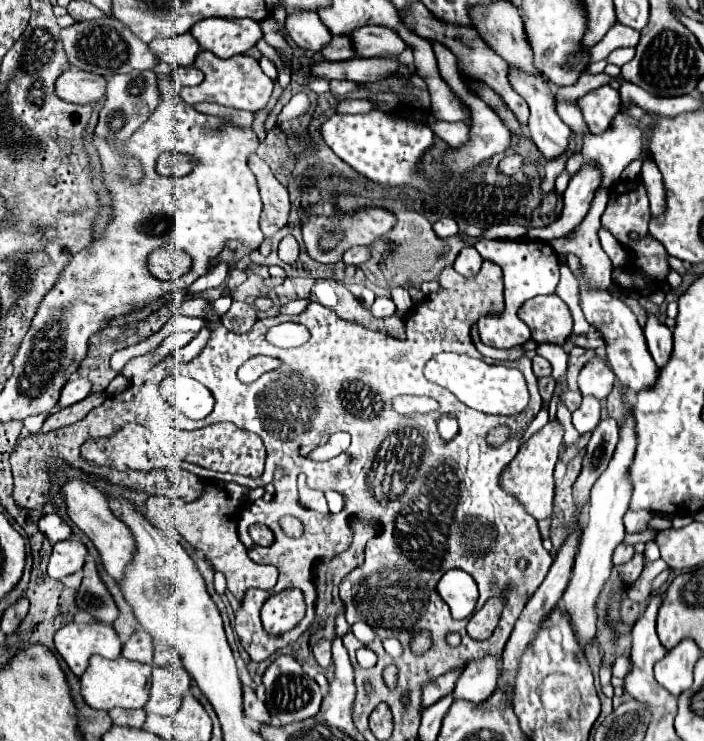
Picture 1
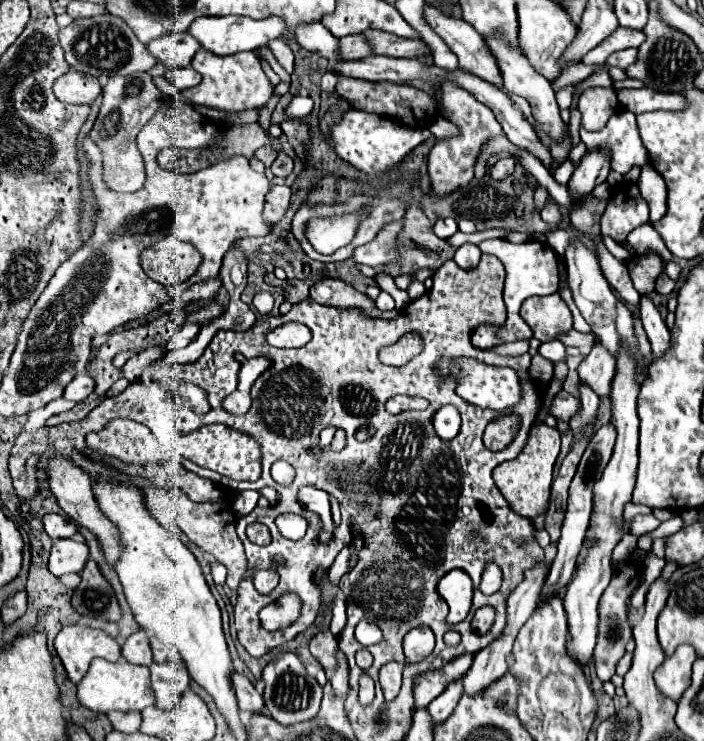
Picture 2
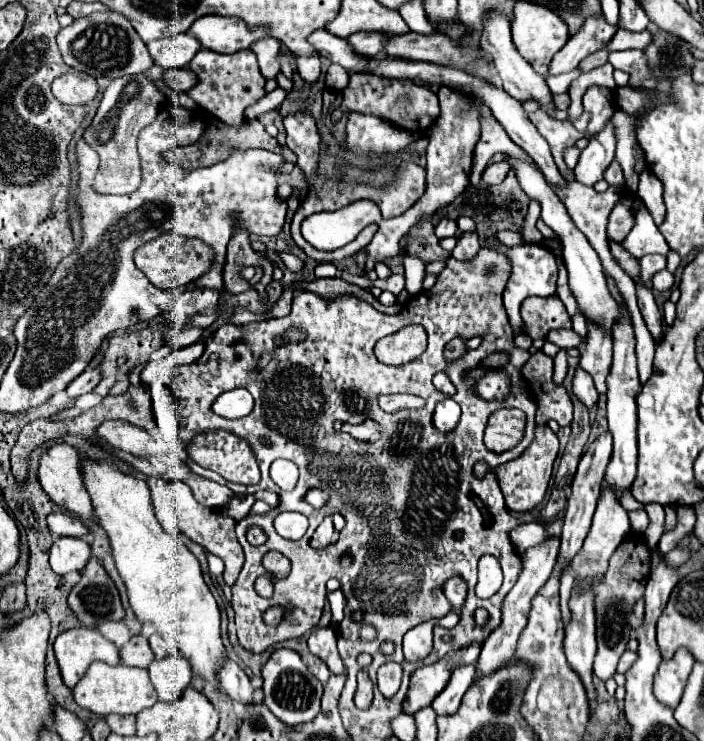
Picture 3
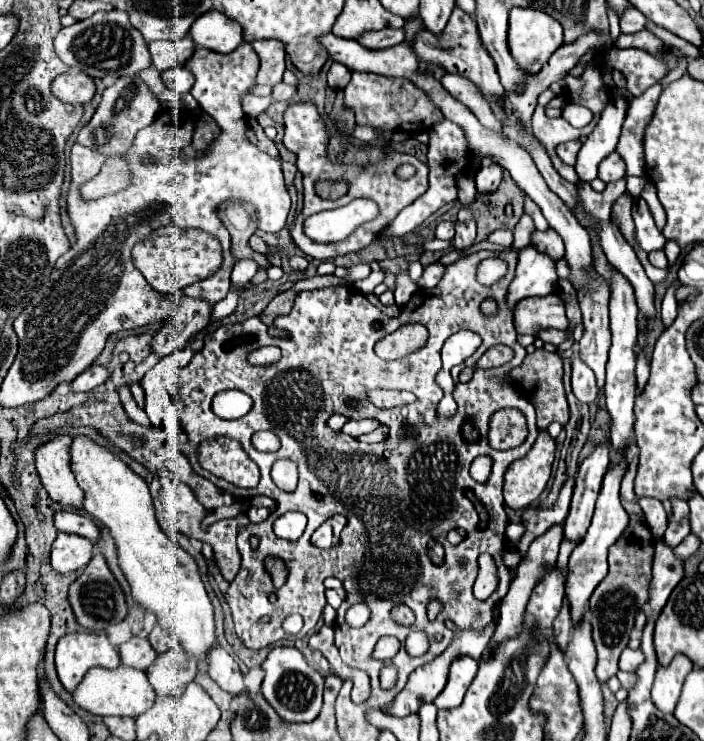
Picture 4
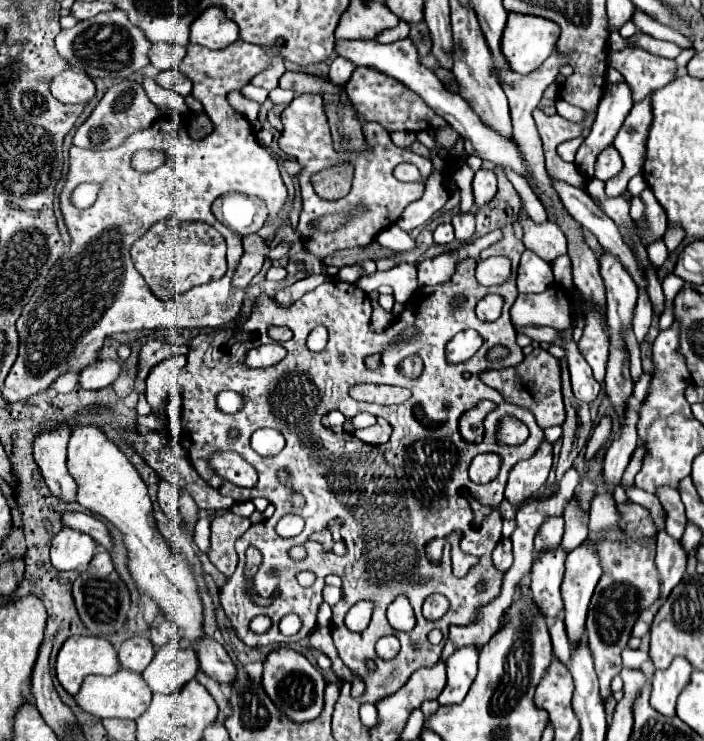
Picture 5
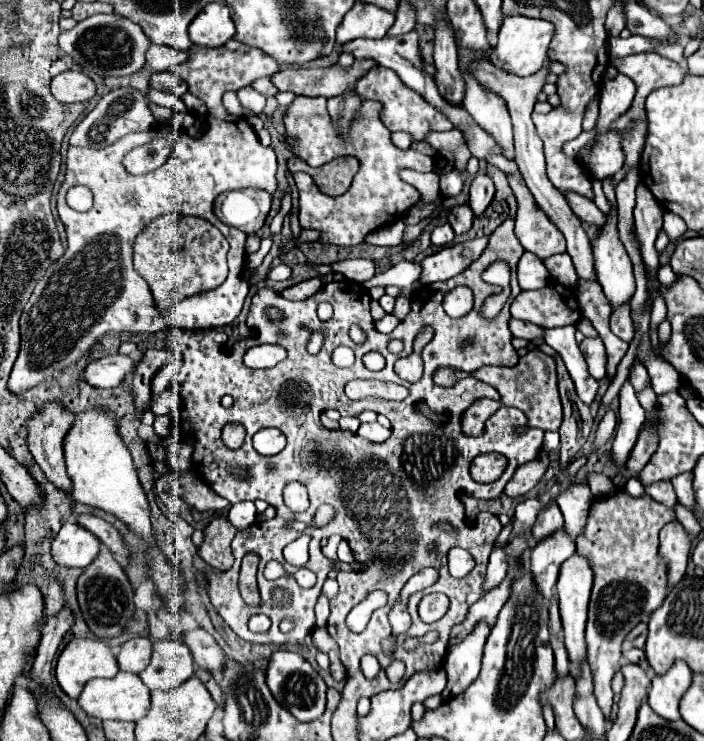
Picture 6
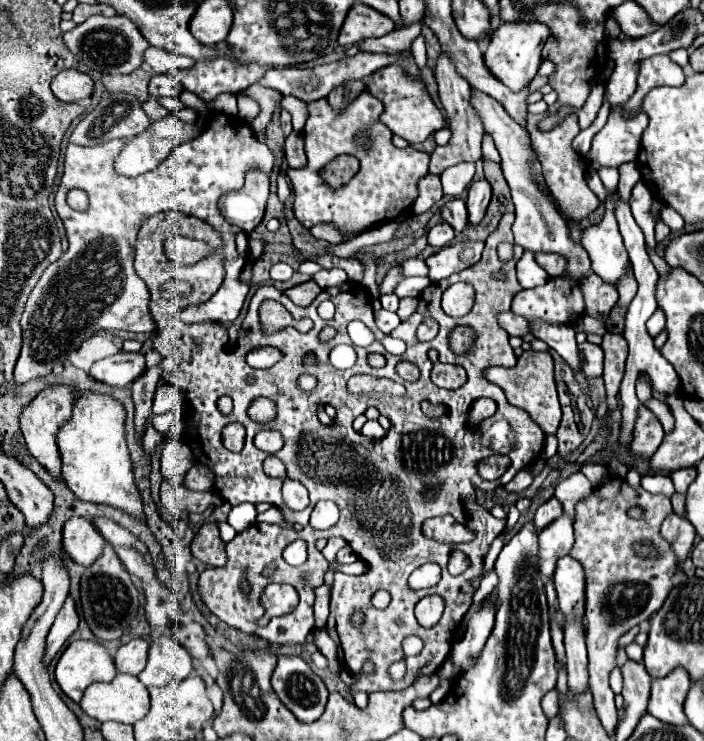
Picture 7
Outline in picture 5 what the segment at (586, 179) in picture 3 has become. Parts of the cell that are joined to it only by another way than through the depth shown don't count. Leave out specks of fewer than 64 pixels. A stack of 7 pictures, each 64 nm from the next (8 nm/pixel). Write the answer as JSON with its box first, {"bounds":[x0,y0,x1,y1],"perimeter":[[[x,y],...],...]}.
{"bounds":[576,84,632,176],"perimeter":[[[608,84],[606,92],[602,96],[602,102],[598,106],[596,122],[588,134],[588,138],[582,142],[576,154],[576,166],[582,170],[584,176],[594,176],[594,164],[596,156],[614,144],[614,138],[618,130],[624,124],[624,118],[628,116],[632,108],[632,92],[628,84]]]}

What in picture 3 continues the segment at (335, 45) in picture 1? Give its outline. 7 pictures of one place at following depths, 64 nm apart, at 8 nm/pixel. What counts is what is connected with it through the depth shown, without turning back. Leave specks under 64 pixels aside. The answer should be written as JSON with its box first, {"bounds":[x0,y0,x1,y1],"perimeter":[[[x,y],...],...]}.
{"bounds":[348,32,388,58],"perimeter":[[[358,32],[348,36],[348,44],[352,44],[352,50],[360,56],[372,58],[378,52],[382,52],[382,44],[388,36],[380,34],[380,32]]]}

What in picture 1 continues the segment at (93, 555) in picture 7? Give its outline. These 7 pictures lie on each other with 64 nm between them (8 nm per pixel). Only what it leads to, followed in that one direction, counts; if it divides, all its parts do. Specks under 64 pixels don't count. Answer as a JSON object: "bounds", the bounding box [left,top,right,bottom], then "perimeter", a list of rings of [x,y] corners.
{"bounds":[48,540,86,580],"perimeter":[[[62,540],[52,548],[52,556],[48,562],[48,576],[60,580],[68,574],[82,570],[86,560],[86,546],[78,540]]]}

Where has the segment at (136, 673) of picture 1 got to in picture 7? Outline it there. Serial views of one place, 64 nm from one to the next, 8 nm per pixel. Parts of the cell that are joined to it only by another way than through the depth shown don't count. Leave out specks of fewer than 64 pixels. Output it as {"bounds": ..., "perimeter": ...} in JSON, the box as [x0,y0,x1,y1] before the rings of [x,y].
{"bounds":[80,674,150,724],"perimeter":[[[116,674],[108,684],[90,684],[80,700],[82,710],[100,722],[114,720],[124,724],[136,724],[148,714],[150,696],[148,688],[132,674]]]}

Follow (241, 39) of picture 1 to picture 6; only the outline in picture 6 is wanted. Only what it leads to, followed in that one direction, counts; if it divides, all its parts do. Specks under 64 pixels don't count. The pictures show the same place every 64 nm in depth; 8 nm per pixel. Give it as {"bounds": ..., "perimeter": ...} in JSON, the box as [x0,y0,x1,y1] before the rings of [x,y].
{"bounds":[190,4,236,48],"perimeter":[[[206,4],[206,8],[192,20],[190,24],[190,40],[198,46],[218,48],[232,40],[236,34],[236,26],[230,18],[230,10],[226,4]]]}

